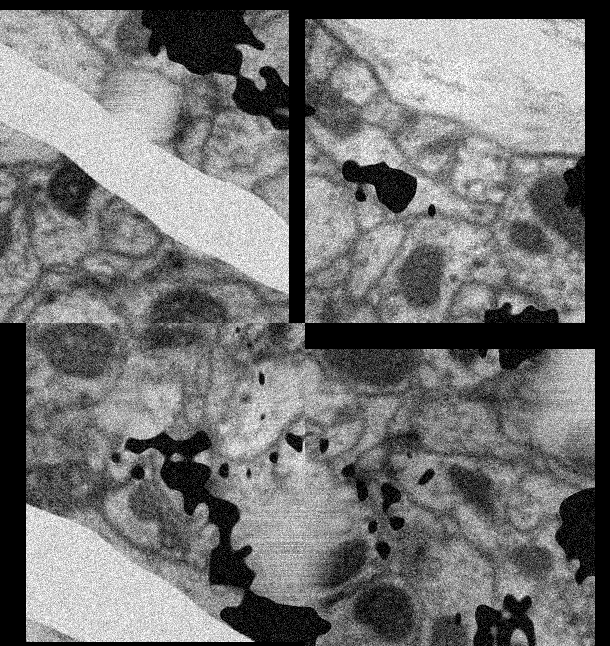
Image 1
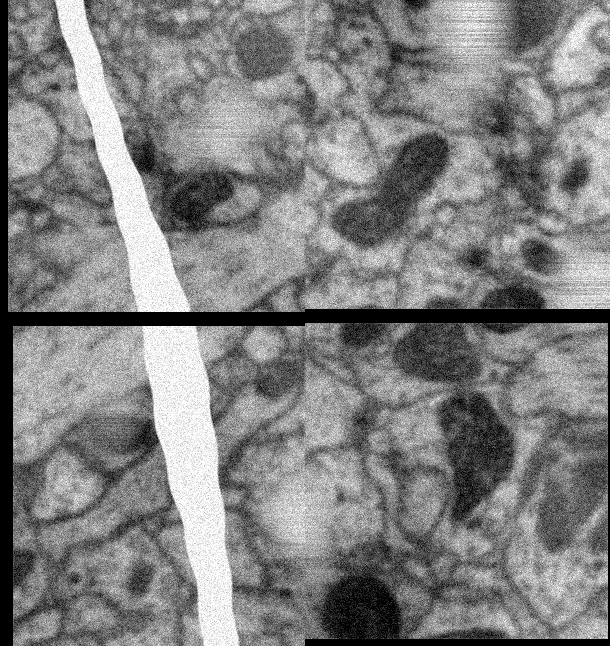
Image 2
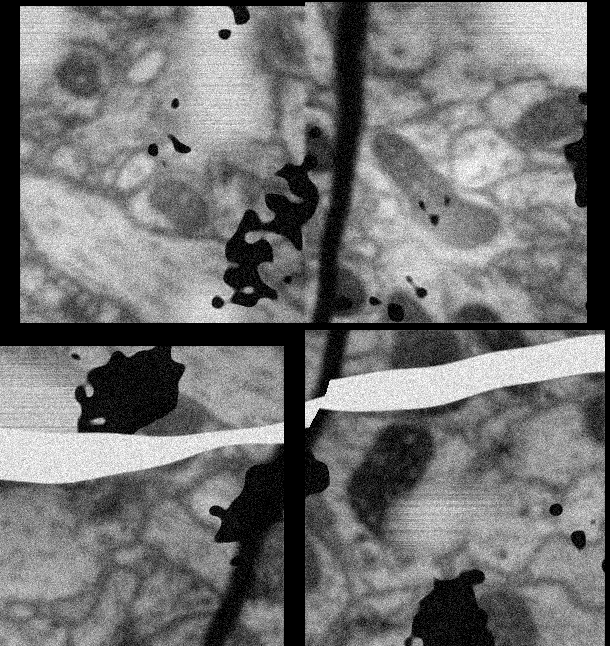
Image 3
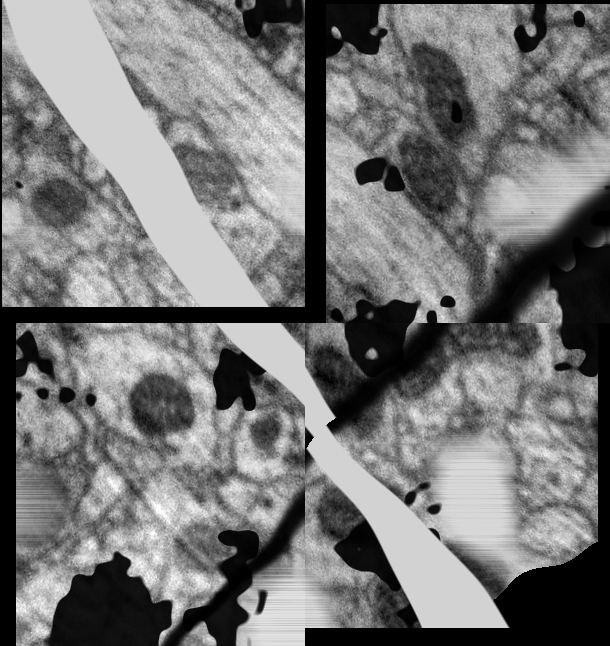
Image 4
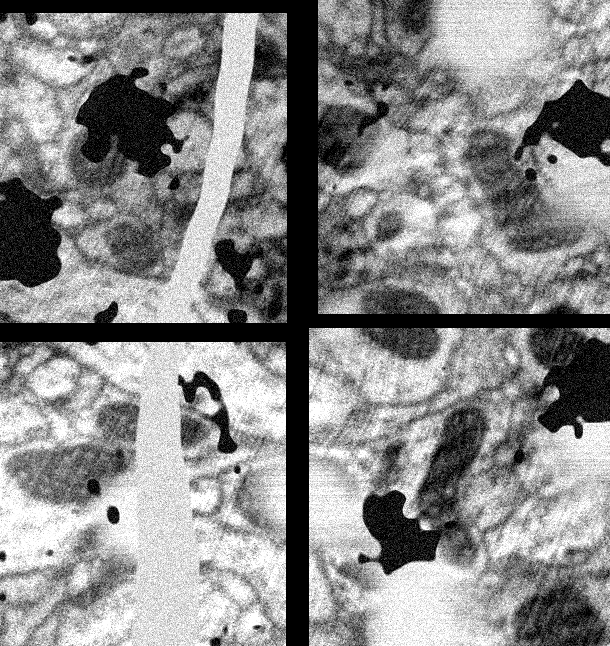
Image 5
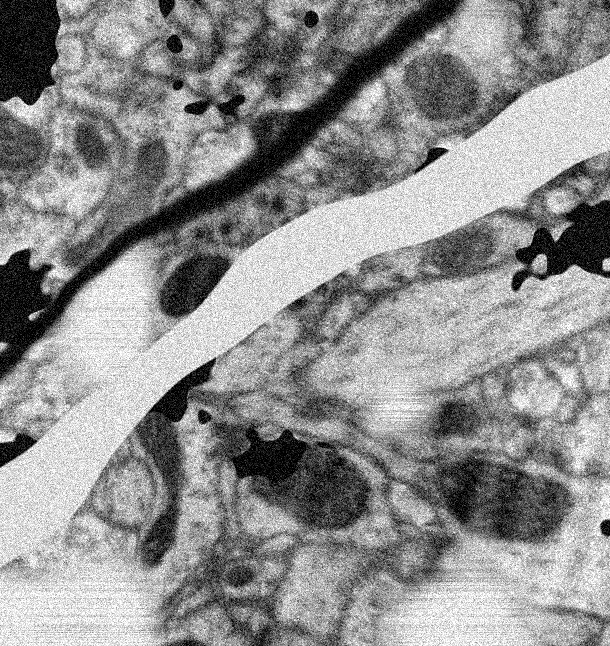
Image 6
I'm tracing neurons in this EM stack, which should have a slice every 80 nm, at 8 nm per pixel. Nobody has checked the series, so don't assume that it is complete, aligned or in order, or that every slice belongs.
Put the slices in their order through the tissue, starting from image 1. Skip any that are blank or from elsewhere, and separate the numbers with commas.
1, 2, 3, 4, 5, 6

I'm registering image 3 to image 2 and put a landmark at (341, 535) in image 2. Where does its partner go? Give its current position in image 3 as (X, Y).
(511, 552)

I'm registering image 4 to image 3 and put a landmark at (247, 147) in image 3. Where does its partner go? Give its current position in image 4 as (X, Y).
(120, 280)

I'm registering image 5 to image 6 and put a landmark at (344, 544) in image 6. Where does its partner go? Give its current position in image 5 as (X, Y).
(261, 549)

